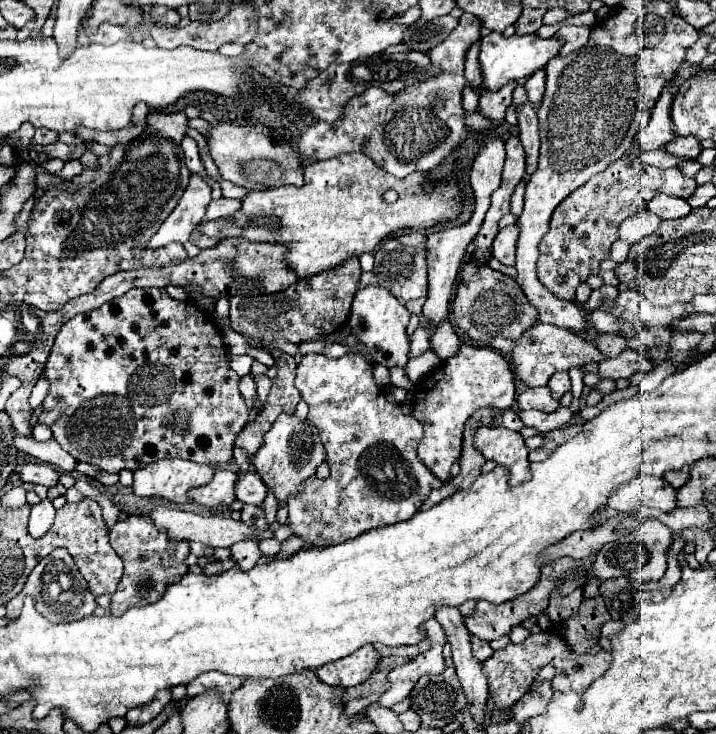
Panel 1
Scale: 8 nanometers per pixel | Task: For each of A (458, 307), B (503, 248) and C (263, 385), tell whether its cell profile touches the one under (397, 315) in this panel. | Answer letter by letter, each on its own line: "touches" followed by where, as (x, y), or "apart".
A: apart
B: apart
C: apart

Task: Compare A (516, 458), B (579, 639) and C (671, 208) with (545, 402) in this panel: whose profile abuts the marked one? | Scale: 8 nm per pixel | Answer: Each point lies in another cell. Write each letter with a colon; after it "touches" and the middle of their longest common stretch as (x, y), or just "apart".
A: apart
B: apart
C: apart

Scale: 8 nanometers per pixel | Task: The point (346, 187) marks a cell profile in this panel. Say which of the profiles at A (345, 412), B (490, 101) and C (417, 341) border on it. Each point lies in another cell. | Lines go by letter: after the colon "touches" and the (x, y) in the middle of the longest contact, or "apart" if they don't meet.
A: apart
B: apart
C: apart

